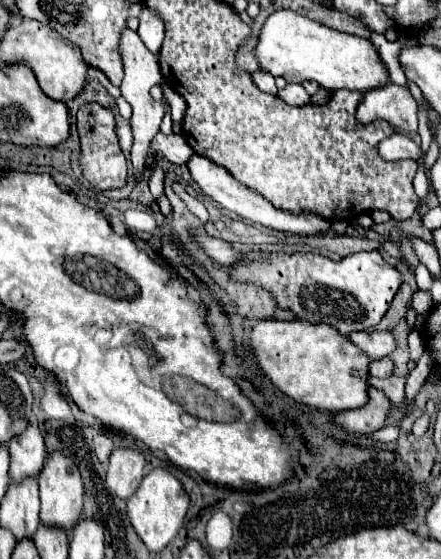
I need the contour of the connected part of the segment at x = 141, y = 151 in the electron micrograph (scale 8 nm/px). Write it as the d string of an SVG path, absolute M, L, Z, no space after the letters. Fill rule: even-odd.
M123 28L121 30L121 38L119 38L119 54L123 60L123 70L125 70L125 78L121 84L121 96L133 106L133 116L131 116L131 128L133 128L133 148L131 148L131 164L133 164L133 178L139 184L147 172L147 156L151 150L151 142L159 132L159 124L161 118L165 114L165 106L161 102L155 102L149 94L151 86L159 84L163 80L161 76L161 68L159 68L159 58L155 54L151 54L145 44L139 40L137 32Z

